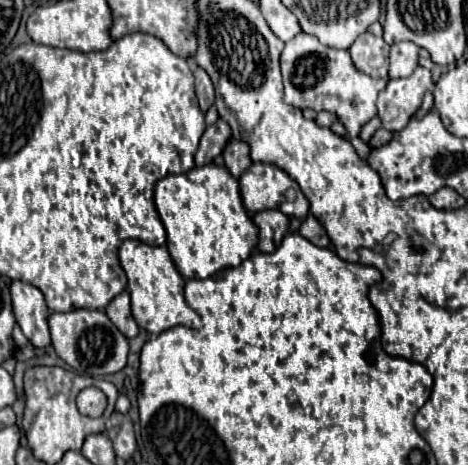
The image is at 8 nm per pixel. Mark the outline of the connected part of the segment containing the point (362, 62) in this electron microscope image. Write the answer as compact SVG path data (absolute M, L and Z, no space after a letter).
M362 33L352 43L352 47L348 51L350 51L352 61L354 61L358 71L362 71L370 77L388 79L388 51L390 51L390 45L384 39L374 37L370 33Z

